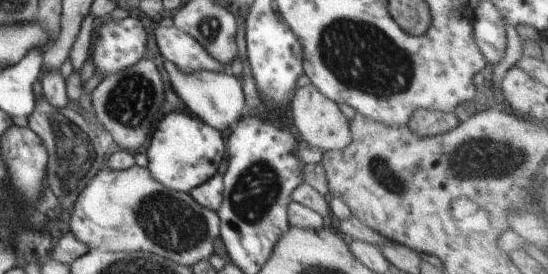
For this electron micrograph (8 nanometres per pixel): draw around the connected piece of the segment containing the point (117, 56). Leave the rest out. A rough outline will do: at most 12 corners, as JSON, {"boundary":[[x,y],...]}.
{"boundary":[[131,16],[99,22],[93,62],[104,78],[145,54],[146,32]]}

